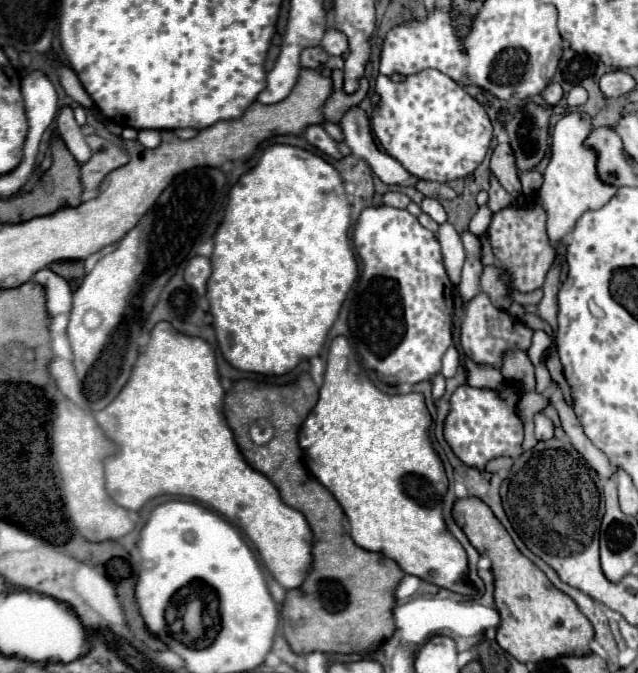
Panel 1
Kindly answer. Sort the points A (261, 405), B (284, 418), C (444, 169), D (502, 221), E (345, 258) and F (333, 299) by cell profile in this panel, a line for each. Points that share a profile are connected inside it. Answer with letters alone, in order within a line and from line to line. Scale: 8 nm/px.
A B
C
D
E F

